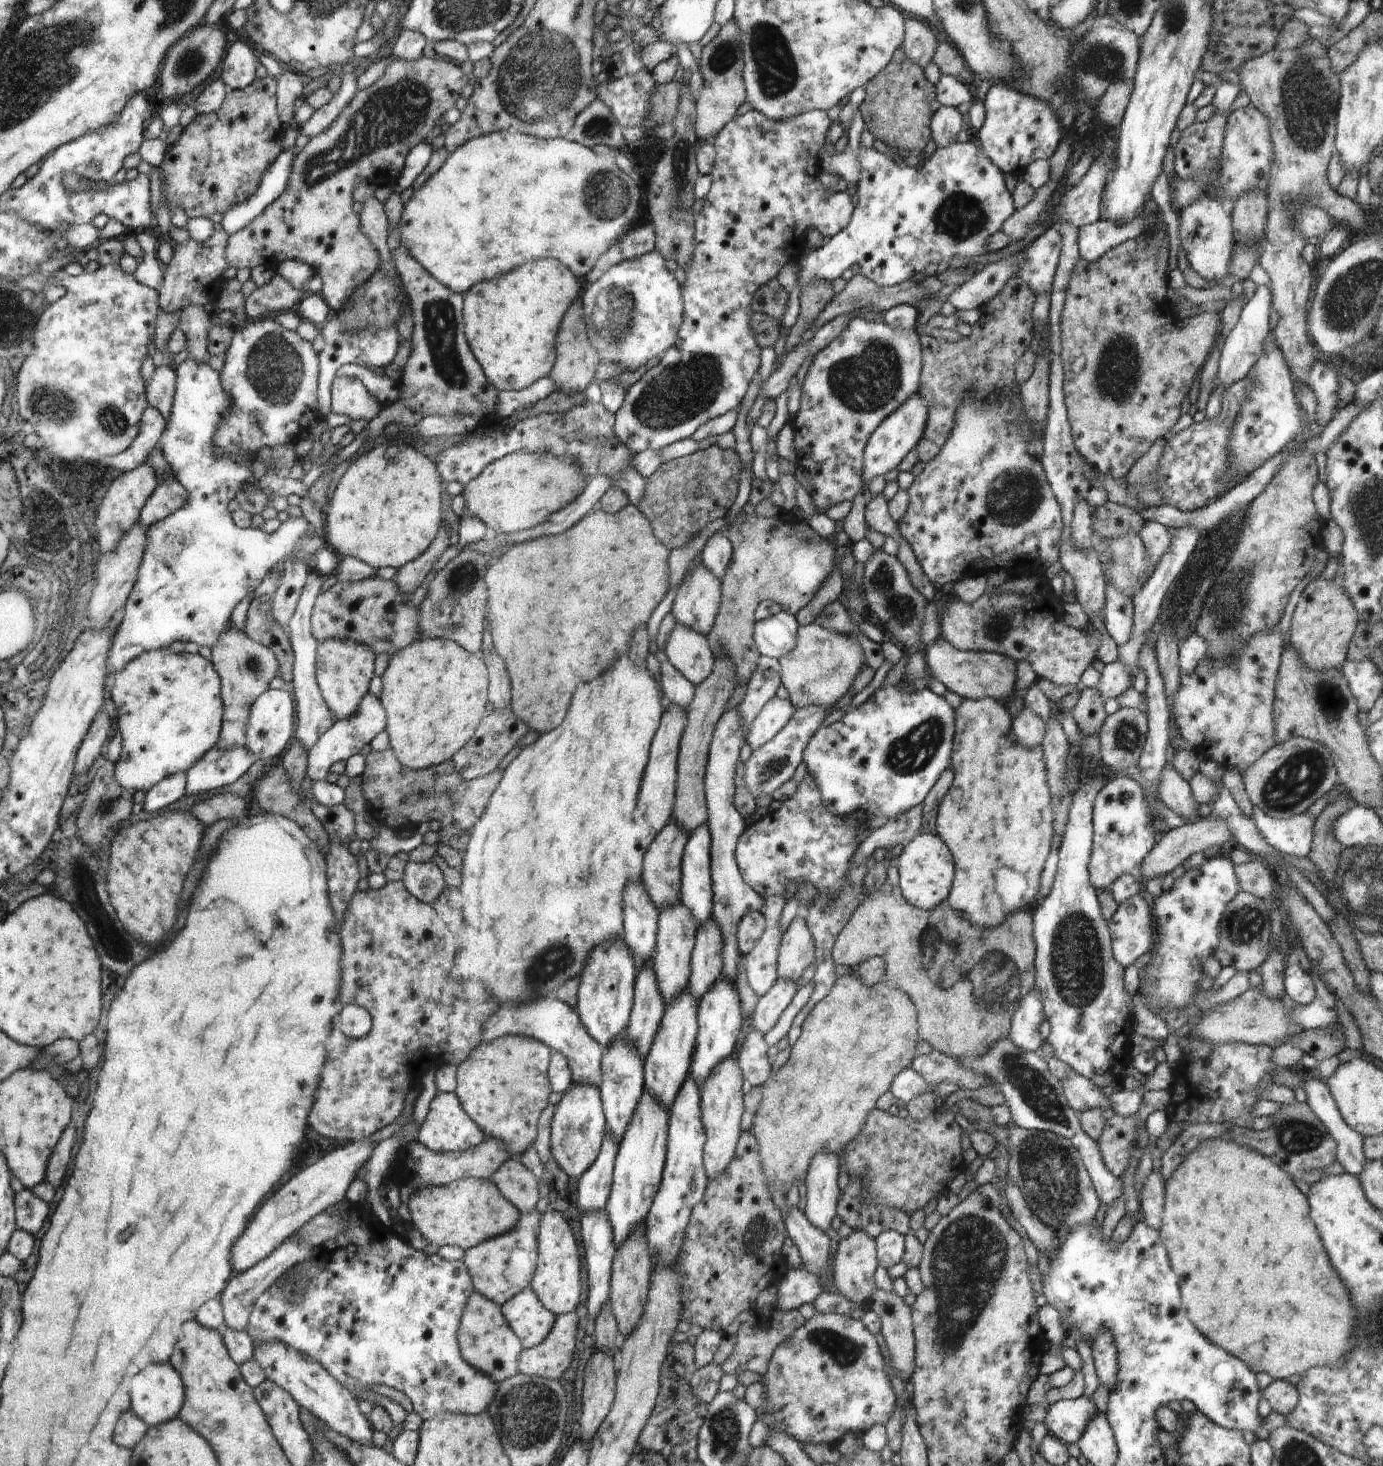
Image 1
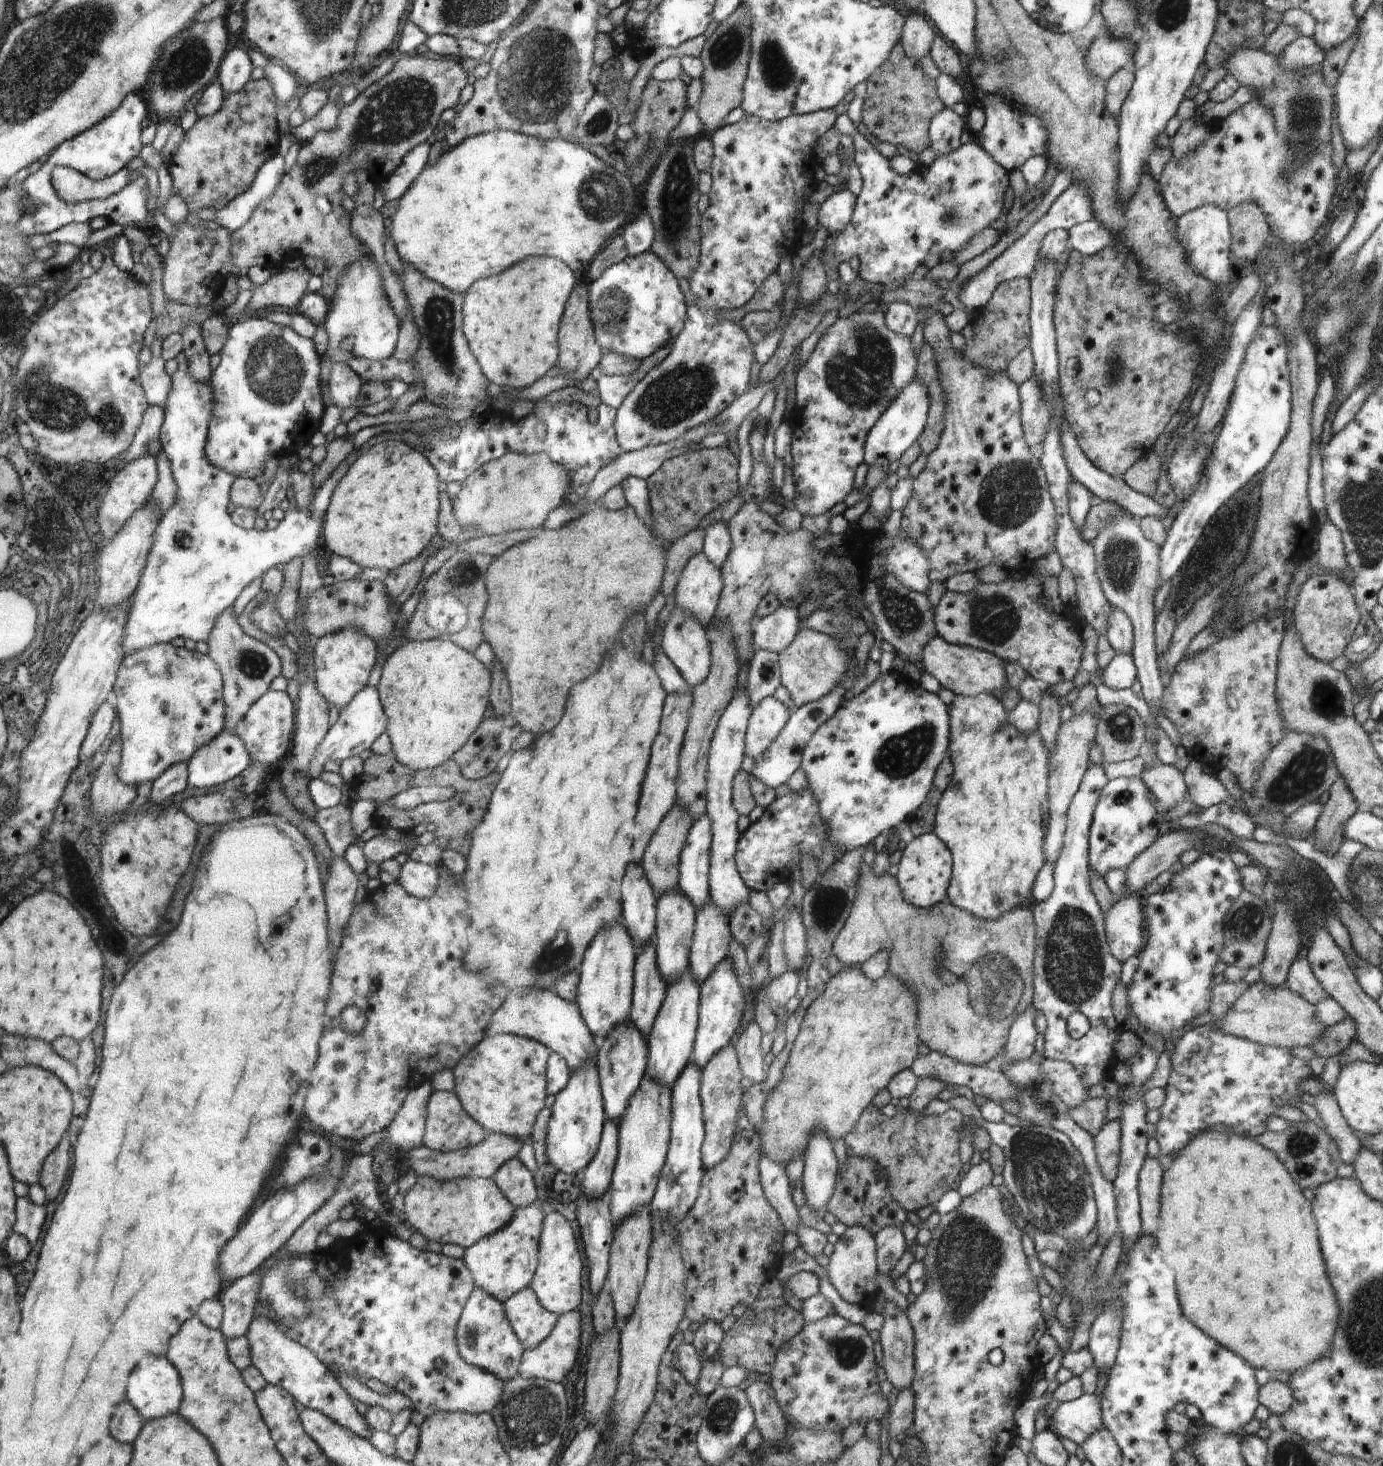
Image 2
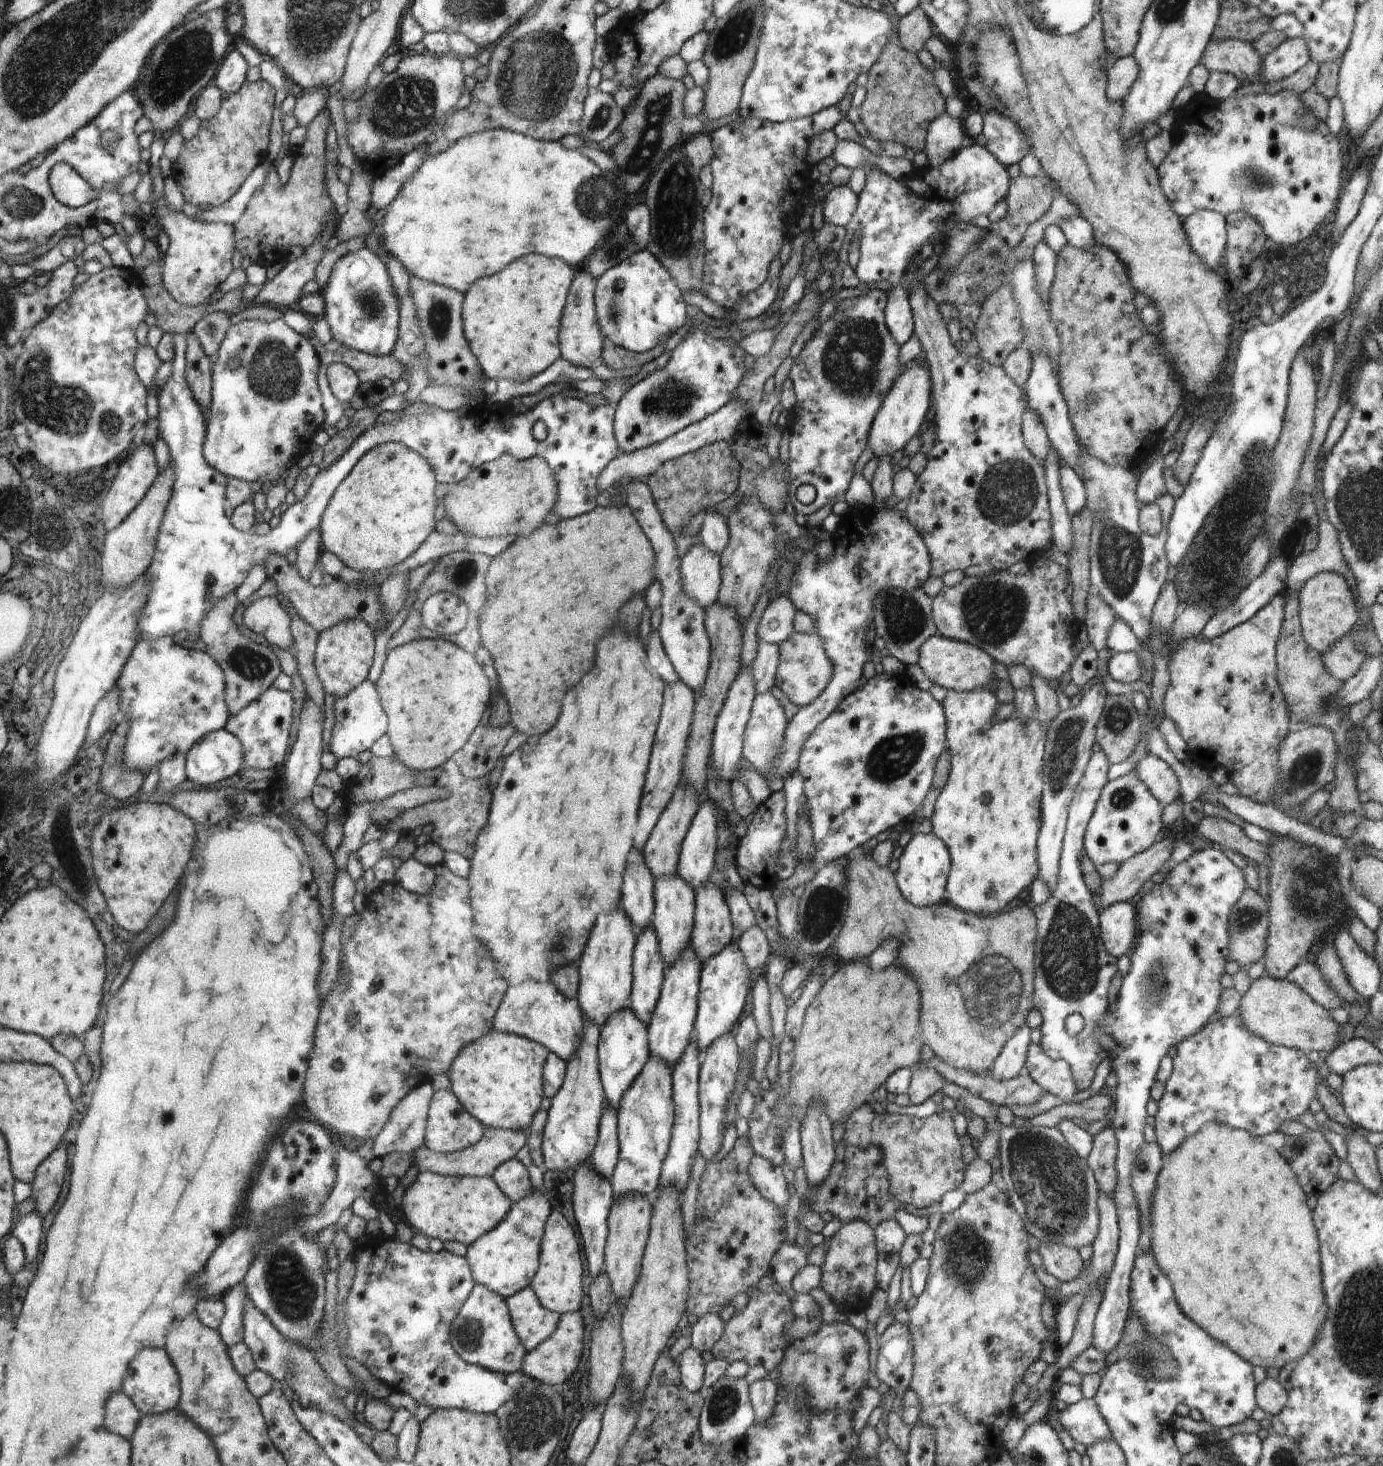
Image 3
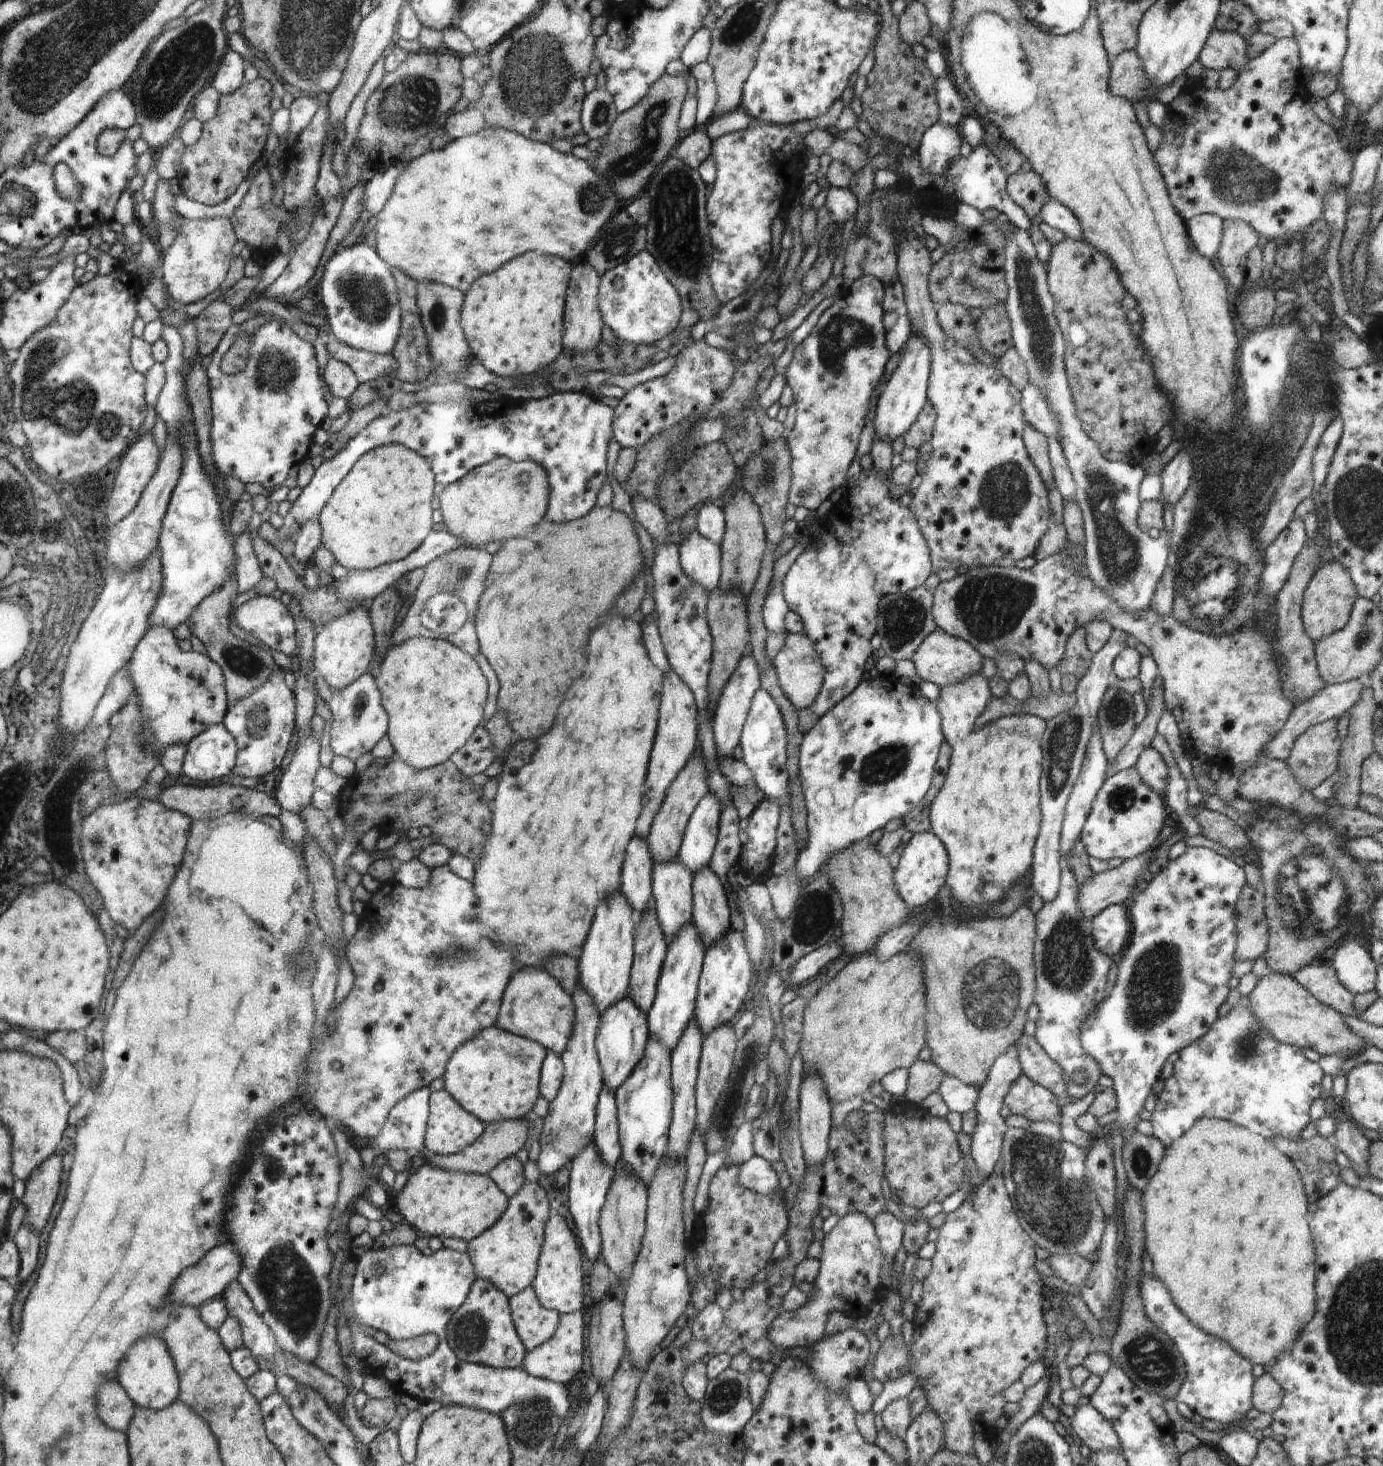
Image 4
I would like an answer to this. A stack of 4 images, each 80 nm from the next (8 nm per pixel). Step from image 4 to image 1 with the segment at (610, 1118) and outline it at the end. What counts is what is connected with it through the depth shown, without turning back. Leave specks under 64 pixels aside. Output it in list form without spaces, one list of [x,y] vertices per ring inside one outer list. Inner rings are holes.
[[[607,1135],[598,1158],[591,1168],[578,1179],[577,1201],[581,1212],[600,1211],[607,1206],[614,1183],[615,1159],[619,1154],[616,1136]]]

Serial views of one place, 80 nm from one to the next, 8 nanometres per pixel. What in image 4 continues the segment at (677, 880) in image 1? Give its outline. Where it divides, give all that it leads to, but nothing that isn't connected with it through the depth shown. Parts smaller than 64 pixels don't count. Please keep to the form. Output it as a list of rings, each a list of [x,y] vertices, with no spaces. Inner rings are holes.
[[[694,752],[693,756],[681,768],[674,780],[667,786],[665,797],[660,808],[654,816],[650,834],[647,836],[650,852],[654,863],[676,859],[679,851],[682,850],[683,836],[686,834],[687,822],[694,812],[697,802],[710,790],[707,776],[707,766],[704,757],[700,753]]]

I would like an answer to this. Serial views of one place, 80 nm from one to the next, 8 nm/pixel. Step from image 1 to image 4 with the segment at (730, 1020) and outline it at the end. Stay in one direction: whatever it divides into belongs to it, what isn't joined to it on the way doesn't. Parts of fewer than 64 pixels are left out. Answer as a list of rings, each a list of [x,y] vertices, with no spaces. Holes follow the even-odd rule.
[[[734,927],[729,928],[717,943],[712,943],[711,947],[706,948],[706,959],[703,963],[702,978],[699,979],[694,1012],[694,1020],[704,1032],[704,1036],[724,1022],[729,1022],[738,1012],[742,1000],[750,990],[750,978],[752,978],[752,964],[750,964],[745,932]]]

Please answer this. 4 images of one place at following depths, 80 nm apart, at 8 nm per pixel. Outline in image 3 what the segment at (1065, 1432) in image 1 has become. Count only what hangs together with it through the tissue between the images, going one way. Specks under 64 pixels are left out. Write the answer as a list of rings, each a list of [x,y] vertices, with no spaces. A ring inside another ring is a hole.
[[[1083,1398],[1069,1405],[1060,1411],[1058,1420],[1075,1442],[1084,1444],[1086,1448],[1113,1439],[1111,1428],[1094,1399]]]

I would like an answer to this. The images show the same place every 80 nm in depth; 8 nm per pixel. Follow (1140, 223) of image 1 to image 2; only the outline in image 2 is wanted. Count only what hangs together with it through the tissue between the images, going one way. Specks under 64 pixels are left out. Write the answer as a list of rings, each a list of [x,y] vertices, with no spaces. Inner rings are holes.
[[[1096,219],[1075,224],[1067,230],[1067,233],[1069,247],[1084,256],[1095,255],[1105,246],[1118,243],[1105,225],[1100,224]]]

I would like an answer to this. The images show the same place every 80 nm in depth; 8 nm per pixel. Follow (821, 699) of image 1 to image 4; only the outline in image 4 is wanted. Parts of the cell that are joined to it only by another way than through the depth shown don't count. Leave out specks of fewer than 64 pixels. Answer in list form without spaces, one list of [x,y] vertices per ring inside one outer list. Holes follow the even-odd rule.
[[[804,632],[787,633],[784,646],[773,661],[777,674],[778,684],[784,694],[792,701],[796,709],[810,708],[822,690],[823,680],[826,678],[826,669],[816,652],[814,639],[807,637]]]

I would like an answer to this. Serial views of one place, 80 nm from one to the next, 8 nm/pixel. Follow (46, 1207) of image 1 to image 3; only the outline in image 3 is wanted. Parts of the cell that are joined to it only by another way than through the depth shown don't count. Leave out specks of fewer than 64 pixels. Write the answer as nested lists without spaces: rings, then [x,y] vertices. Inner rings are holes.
[[[34,1211],[16,1220],[12,1234],[16,1235],[27,1248],[27,1264],[36,1262],[44,1244],[44,1217]]]

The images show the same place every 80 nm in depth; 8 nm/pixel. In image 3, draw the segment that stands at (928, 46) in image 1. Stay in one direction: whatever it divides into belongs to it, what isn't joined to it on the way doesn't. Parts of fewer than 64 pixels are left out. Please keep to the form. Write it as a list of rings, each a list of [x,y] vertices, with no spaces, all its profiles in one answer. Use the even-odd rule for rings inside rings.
[[[918,5],[909,13],[898,18],[898,31],[902,46],[908,51],[916,53],[923,48],[925,42],[933,35],[930,19]]]

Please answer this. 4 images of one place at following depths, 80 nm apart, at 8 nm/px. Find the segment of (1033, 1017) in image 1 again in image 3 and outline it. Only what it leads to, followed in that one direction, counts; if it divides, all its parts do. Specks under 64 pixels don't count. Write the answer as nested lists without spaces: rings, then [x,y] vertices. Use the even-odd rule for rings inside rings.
[[[1024,1025],[1015,1032],[1011,1039],[1007,1040],[1006,1046],[990,1070],[991,1076],[996,1080],[1003,1081],[1022,1074],[1030,1043],[1031,1028]]]

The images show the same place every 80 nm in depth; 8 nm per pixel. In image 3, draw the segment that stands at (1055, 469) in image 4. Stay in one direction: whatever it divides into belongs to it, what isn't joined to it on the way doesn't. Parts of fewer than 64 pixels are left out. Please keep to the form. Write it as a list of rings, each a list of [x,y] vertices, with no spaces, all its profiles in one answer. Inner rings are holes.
[[[1058,457],[1060,488],[1062,489],[1065,505],[1069,515],[1072,516],[1076,512],[1080,512],[1087,503],[1086,489],[1084,488],[1082,479],[1077,472],[1062,458]]]

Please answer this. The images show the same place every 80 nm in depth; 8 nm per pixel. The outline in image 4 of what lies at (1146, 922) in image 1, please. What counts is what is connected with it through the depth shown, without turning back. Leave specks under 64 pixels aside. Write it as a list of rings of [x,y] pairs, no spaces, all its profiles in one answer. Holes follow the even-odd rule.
[[[1124,905],[1107,906],[1091,920],[1096,948],[1105,955],[1121,954],[1130,934],[1130,914]]]

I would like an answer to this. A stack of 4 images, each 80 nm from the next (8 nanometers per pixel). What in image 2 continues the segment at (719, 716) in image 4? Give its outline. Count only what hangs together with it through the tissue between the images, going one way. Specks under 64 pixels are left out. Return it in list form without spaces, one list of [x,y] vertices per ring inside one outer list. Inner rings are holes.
[[[746,687],[736,689],[734,699],[728,703],[727,710],[723,712],[719,720],[719,728],[715,734],[715,740],[711,743],[710,756],[708,758],[707,775],[707,810],[712,820],[714,844],[711,847],[710,887],[711,898],[725,913],[729,915],[740,904],[747,903],[750,899],[751,889],[743,880],[735,861],[738,854],[738,842],[742,833],[738,831],[738,813],[732,806],[732,780],[742,764],[742,758],[746,754],[746,731],[750,722],[750,716],[754,708]]]

